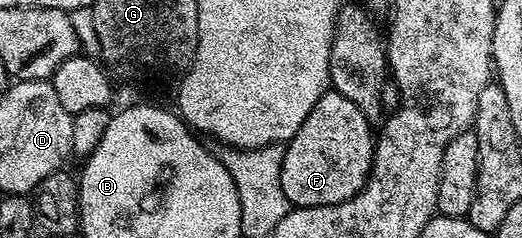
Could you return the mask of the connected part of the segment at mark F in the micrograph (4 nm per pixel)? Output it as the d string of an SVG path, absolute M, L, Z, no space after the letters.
M327 90L320 102L312 106L312 114L304 118L304 126L285 145L279 178L288 204L296 208L332 206L365 188L376 143L370 128L371 121L344 94Z

